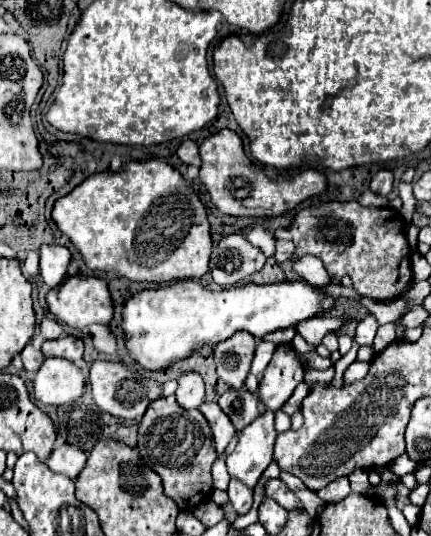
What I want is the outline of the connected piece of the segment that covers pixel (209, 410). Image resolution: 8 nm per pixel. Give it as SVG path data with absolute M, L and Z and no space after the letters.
M206 401L206 403L200 405L200 411L208 419L208 423L210 423L210 429L212 429L212 435L214 435L214 443L216 443L216 453L222 455L236 431L232 427L230 419L218 407L218 403L214 403L214 401L208 403Z

